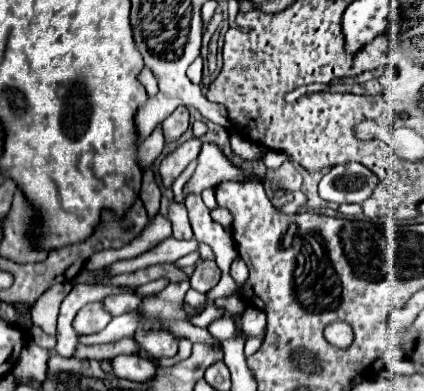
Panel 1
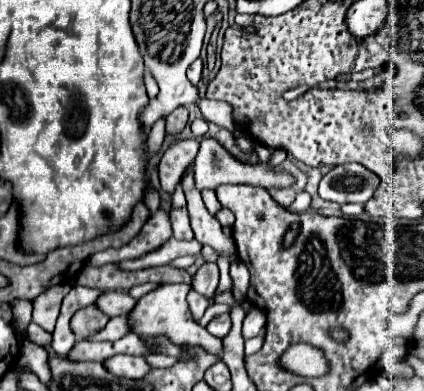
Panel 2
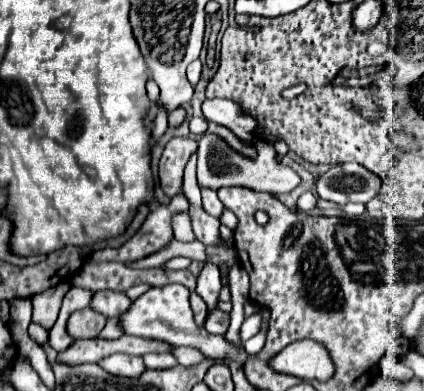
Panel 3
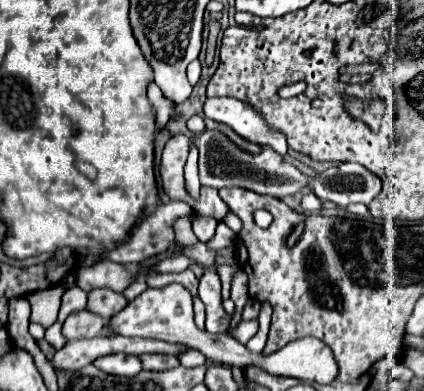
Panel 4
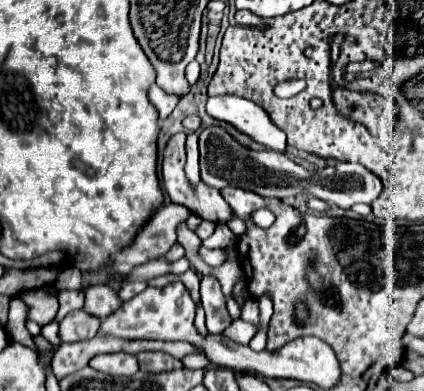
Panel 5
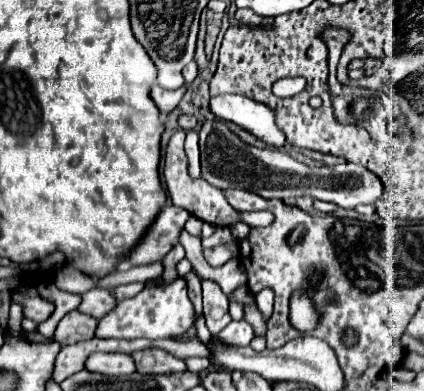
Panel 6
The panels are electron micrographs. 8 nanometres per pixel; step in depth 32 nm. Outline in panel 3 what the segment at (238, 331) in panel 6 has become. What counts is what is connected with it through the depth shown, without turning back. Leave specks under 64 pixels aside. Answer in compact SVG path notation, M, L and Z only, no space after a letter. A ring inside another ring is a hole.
M256 312L256 314L248 316L248 318L244 320L242 328L240 328L240 336L242 336L242 340L246 342L248 338L256 336L256 334L260 332L260 326L262 326L262 314L260 314L260 312Z

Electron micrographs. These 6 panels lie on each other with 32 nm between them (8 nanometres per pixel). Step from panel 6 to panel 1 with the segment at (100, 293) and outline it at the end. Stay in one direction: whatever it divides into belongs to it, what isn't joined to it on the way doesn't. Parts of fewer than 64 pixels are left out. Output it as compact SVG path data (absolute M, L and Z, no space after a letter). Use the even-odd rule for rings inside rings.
M116 294L116 296L104 298L102 302L112 316L120 316L120 314L136 310L142 304L142 296L138 296L138 294Z

